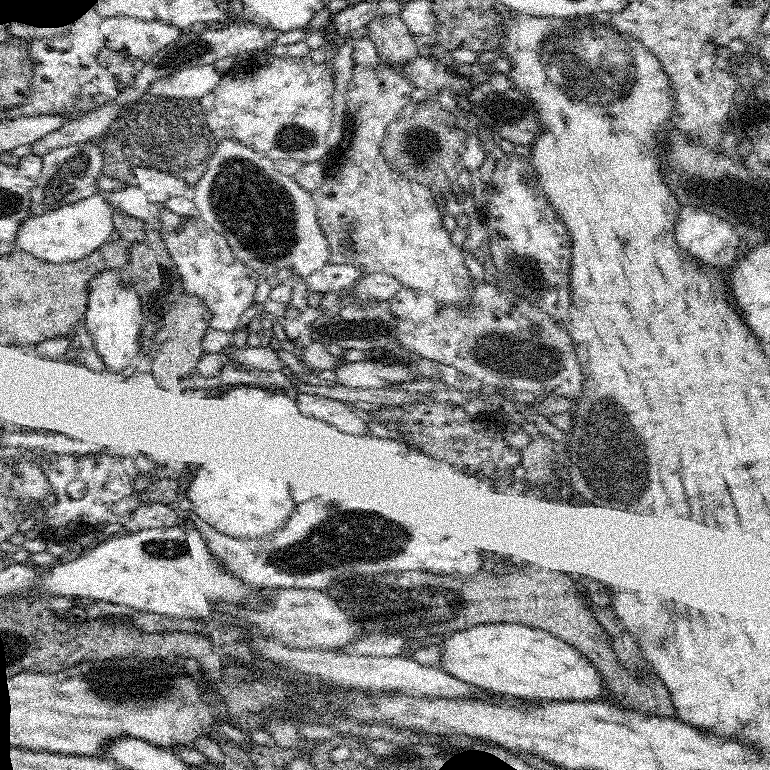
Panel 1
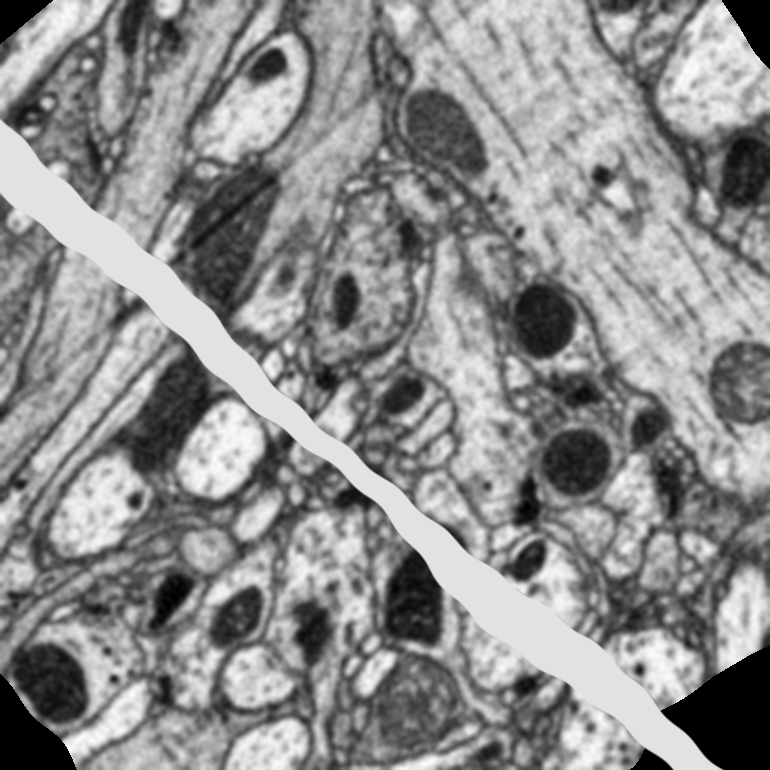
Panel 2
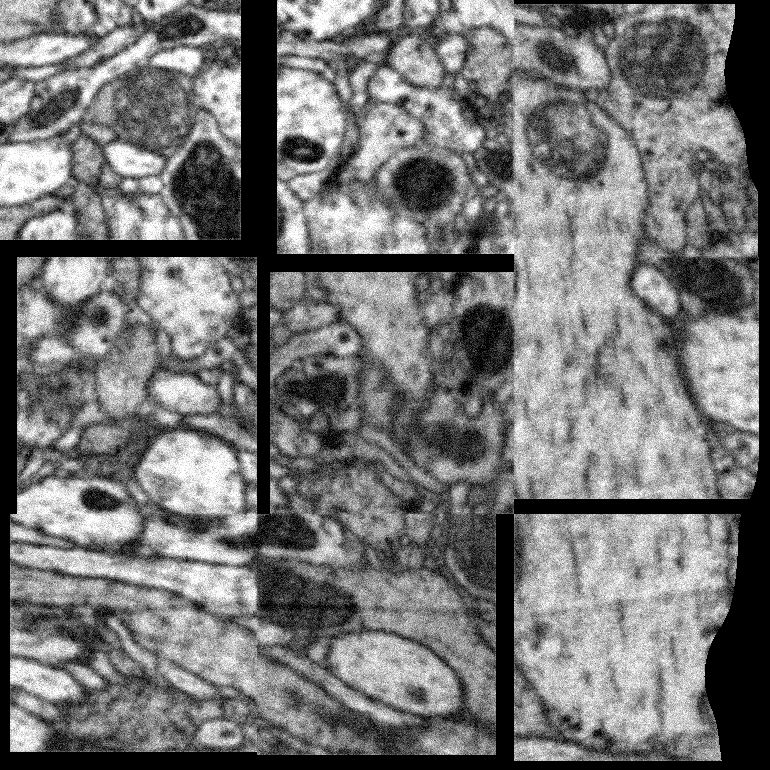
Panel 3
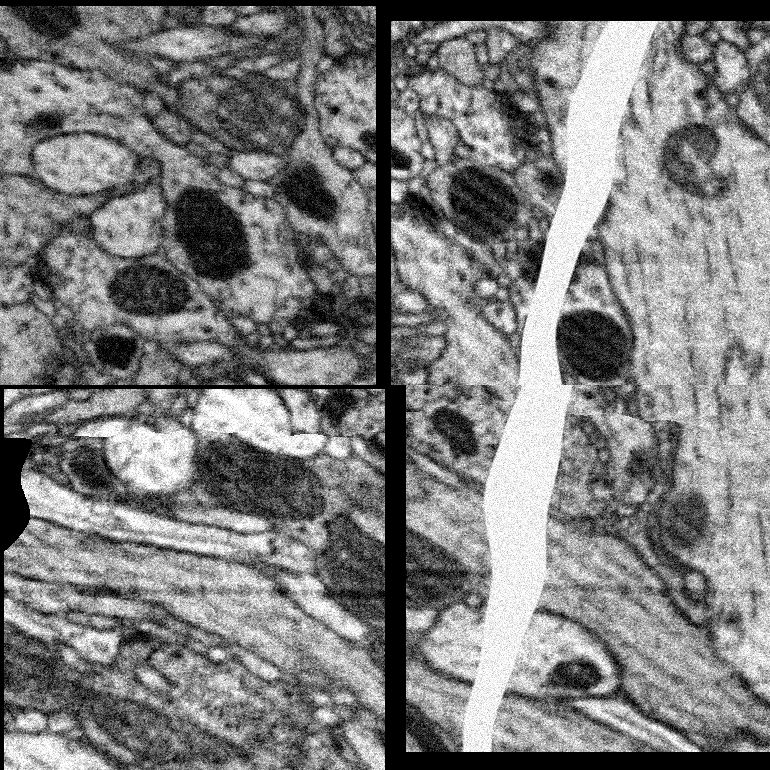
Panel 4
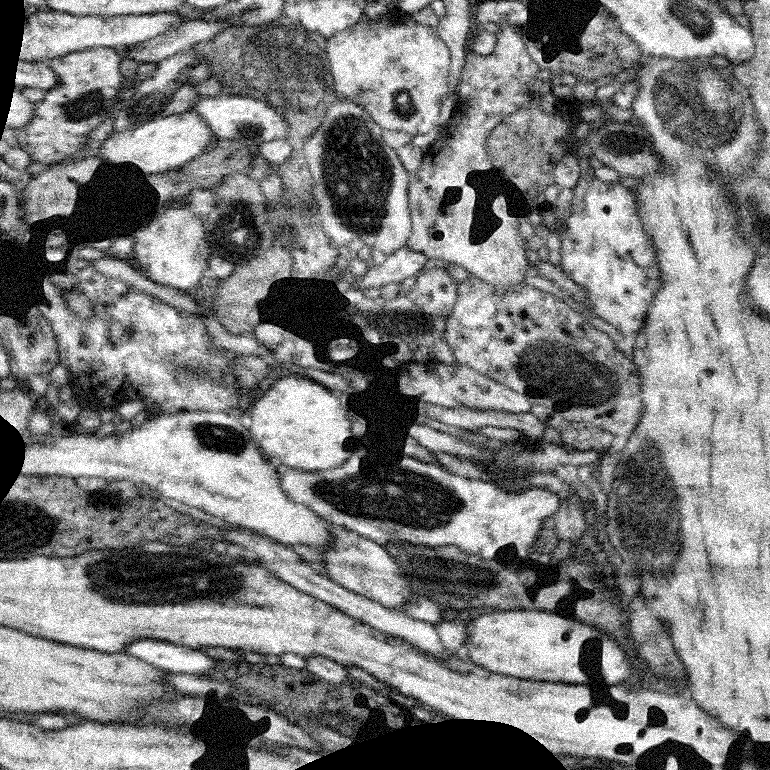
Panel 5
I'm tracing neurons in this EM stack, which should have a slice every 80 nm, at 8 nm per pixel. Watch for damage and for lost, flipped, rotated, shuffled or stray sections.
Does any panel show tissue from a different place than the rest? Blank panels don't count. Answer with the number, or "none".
none

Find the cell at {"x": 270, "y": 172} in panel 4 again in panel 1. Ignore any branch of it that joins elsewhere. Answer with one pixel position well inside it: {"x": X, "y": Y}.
{"x": 149, "y": 185}

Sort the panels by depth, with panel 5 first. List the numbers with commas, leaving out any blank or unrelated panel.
5, 1, 3, 2, 4

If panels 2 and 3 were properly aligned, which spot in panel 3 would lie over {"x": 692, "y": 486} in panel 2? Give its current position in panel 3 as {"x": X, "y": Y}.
{"x": 487, "y": 88}

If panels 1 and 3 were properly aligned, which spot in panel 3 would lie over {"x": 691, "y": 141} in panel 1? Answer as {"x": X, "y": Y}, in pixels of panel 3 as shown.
{"x": 647, "y": 227}

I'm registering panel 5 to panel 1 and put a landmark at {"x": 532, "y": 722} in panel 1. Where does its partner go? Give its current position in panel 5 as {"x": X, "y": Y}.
{"x": 529, "y": 708}

